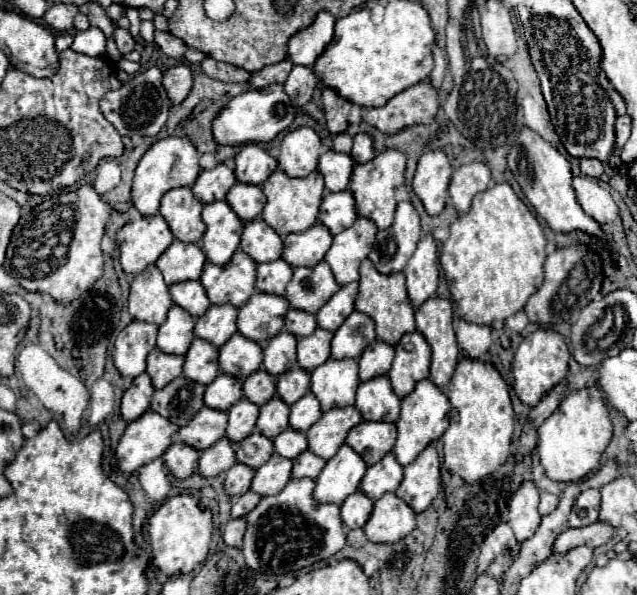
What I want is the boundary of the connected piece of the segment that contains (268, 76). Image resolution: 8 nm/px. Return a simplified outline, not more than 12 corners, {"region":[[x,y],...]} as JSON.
{"region":[[290,60],[252,72],[250,84],[262,90],[270,84],[284,84],[292,70]]}

